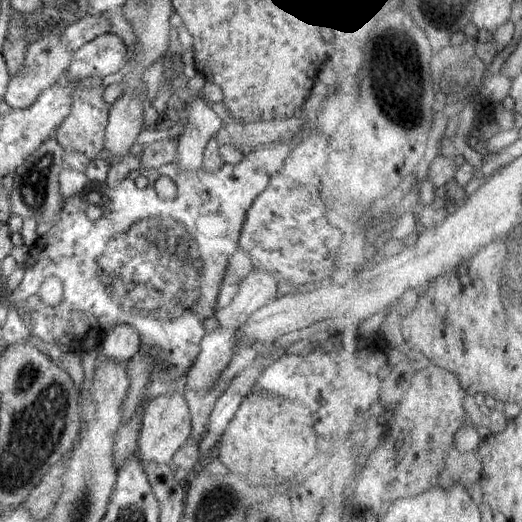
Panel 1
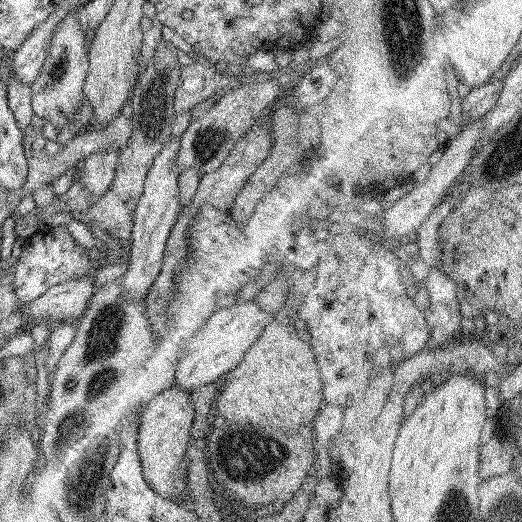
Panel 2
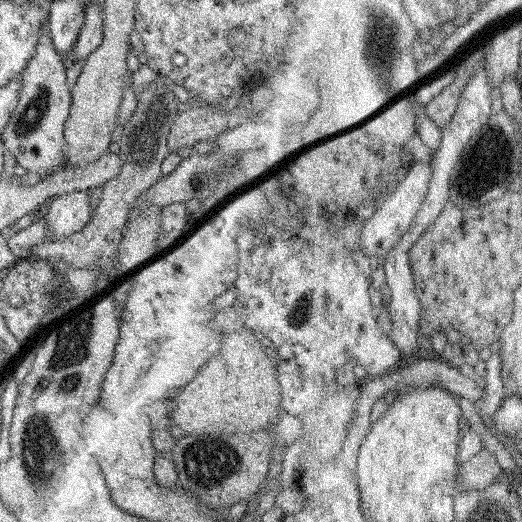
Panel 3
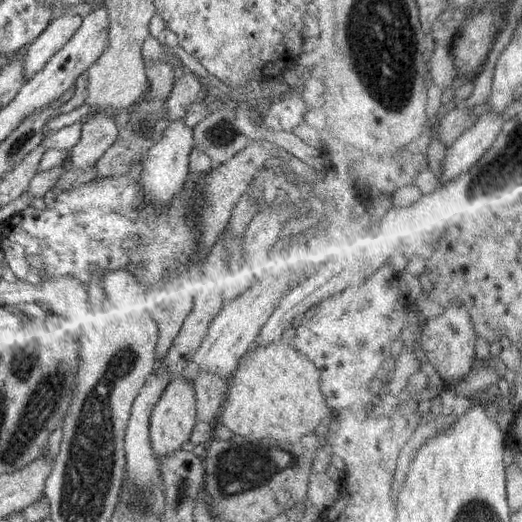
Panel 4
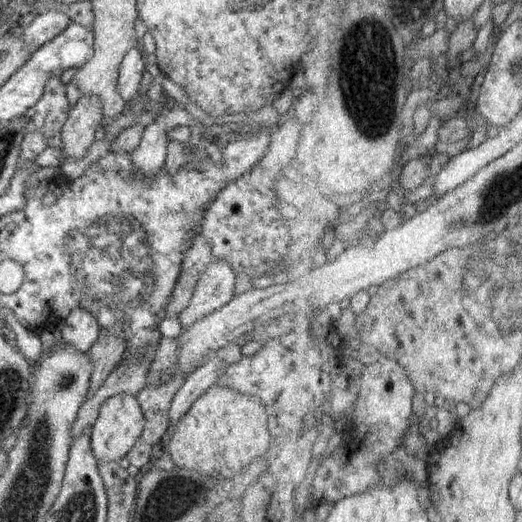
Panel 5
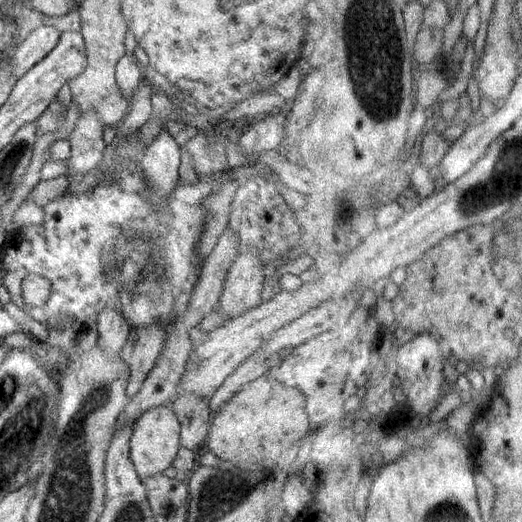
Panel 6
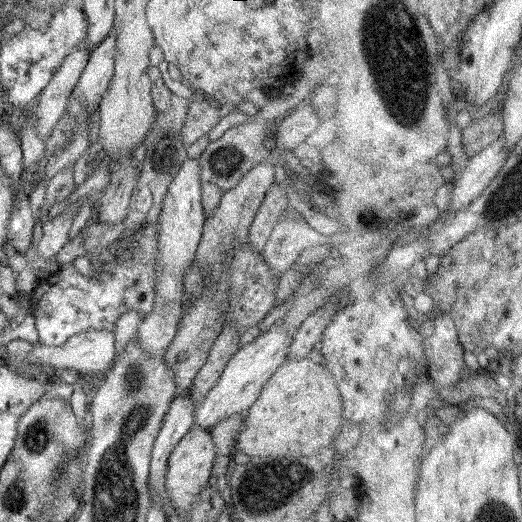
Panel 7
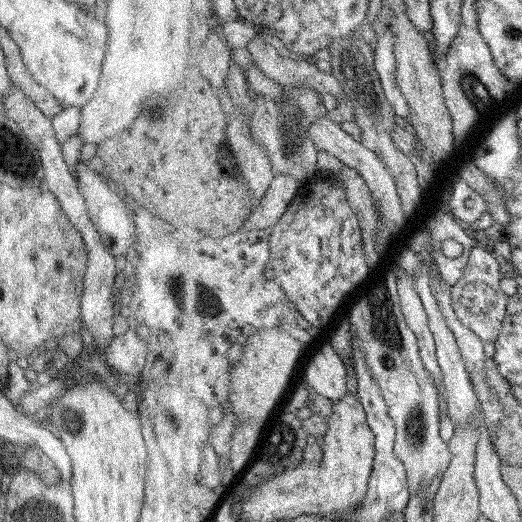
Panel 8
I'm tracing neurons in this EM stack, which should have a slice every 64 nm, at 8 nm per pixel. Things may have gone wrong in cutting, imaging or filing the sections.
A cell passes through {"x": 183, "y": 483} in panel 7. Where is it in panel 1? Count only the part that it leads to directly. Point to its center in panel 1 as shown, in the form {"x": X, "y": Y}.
{"x": 166, "y": 427}

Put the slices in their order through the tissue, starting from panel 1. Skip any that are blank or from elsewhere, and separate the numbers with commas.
1, 5, 6, 4, 7, 2, 3, 8

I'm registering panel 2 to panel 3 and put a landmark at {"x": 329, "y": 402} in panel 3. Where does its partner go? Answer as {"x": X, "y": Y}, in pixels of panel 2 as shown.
{"x": 366, "y": 387}

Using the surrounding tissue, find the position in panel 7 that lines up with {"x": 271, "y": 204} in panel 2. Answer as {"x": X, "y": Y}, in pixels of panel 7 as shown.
{"x": 288, "y": 218}

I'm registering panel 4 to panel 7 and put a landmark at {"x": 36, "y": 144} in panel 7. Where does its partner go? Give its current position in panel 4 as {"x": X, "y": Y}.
{"x": 8, "y": 97}

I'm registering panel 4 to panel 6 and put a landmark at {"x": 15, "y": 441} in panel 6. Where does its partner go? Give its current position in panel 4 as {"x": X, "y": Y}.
{"x": 43, "y": 404}

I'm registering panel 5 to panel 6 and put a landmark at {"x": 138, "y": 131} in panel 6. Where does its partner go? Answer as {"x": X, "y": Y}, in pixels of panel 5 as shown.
{"x": 131, "y": 128}

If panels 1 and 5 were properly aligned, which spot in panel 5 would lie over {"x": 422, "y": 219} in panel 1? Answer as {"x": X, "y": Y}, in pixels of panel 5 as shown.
{"x": 385, "y": 223}

